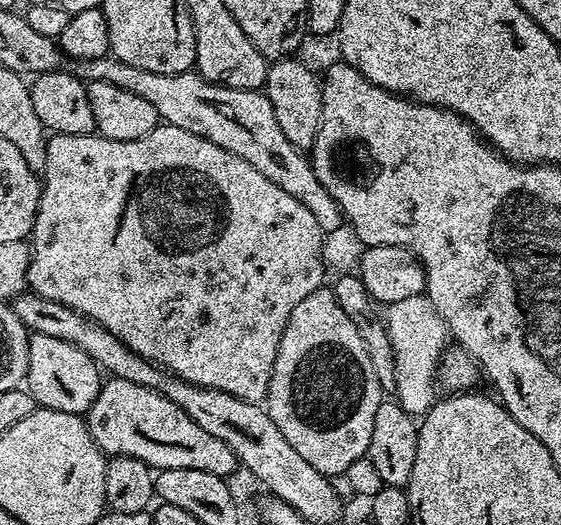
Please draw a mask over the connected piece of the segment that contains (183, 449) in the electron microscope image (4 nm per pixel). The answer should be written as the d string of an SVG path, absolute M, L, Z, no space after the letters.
M110 377L103 380L102 390L96 395L90 410L84 414L84 420L98 448L110 457L140 459L155 471L188 467L227 479L233 478L233 473L240 469L238 456L232 447L228 447L228 443L204 431L200 423L176 407L176 403L172 403L172 399L168 399L164 393L140 383L128 383L128 379Z

